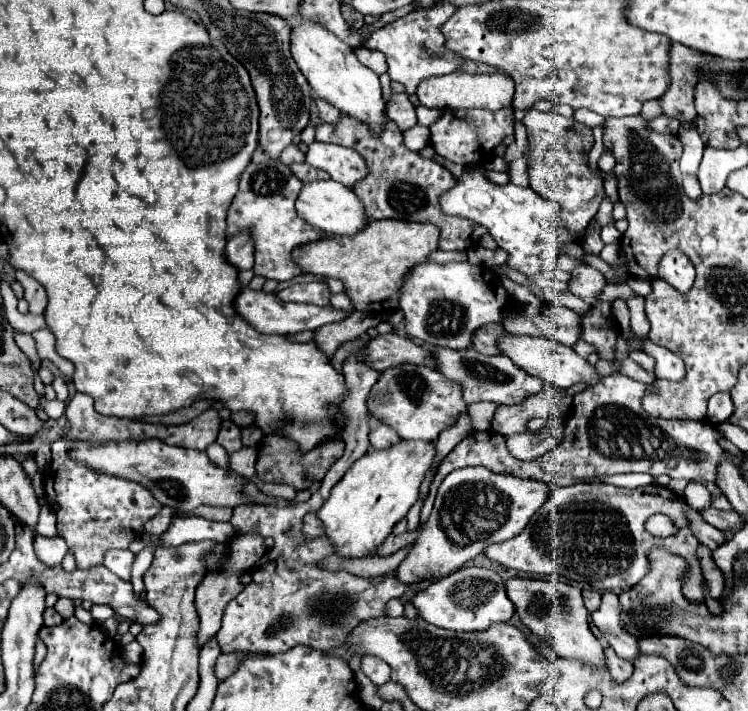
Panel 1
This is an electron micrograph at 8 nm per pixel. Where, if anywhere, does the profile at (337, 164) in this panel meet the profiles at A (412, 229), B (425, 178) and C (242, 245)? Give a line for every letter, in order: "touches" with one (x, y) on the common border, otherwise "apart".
A: apart
B: touches (353, 150)
C: apart

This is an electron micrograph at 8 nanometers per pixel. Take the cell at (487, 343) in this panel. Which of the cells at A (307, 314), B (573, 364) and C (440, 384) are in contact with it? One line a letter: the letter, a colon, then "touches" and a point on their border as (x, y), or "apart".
A: apart
B: touches (496, 340)
C: apart

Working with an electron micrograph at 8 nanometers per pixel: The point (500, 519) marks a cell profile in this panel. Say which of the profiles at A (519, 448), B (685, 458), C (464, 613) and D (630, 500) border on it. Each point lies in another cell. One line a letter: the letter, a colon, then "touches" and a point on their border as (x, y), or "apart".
A: apart
B: touches (473, 466)
C: touches (449, 573)
D: touches (524, 526)

